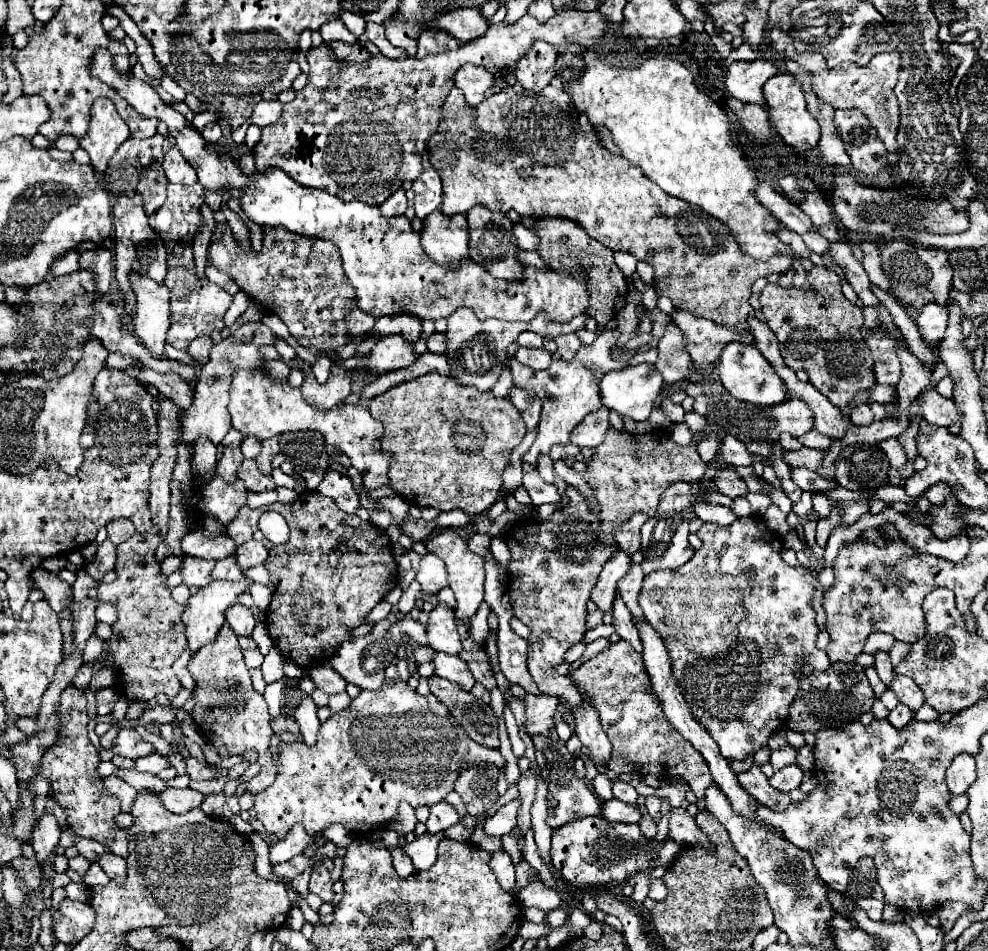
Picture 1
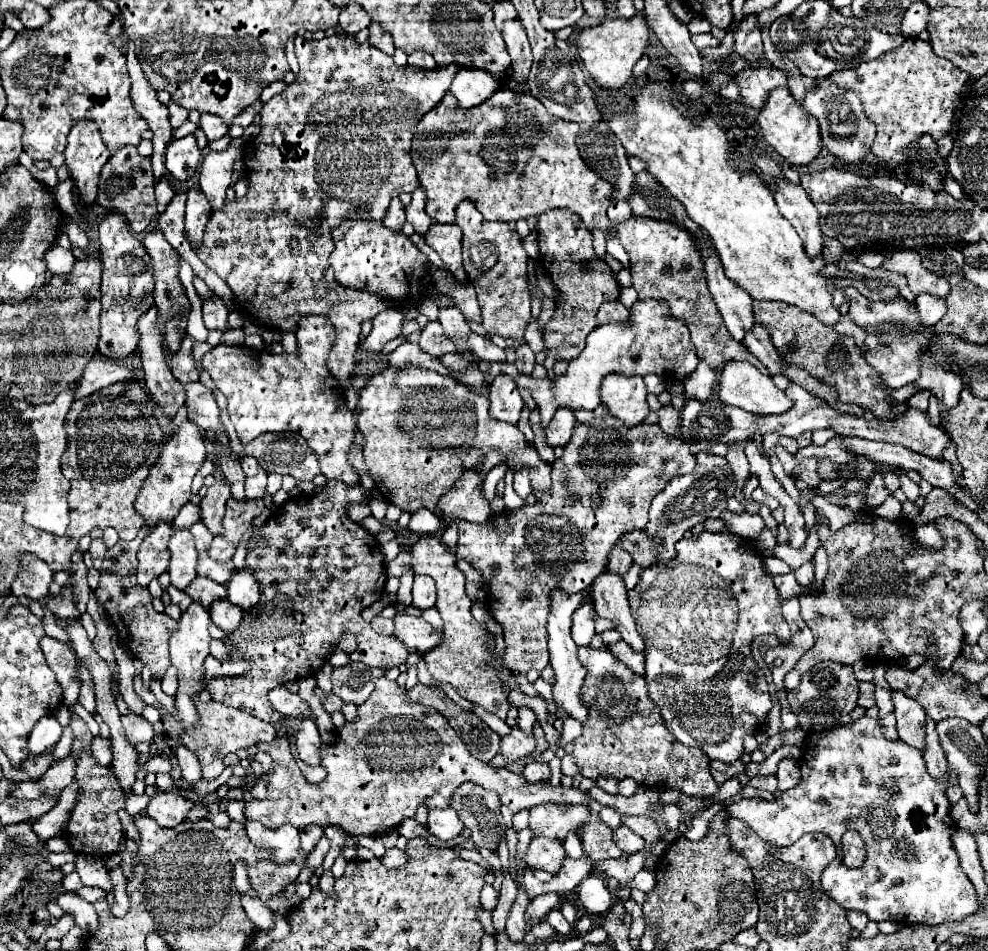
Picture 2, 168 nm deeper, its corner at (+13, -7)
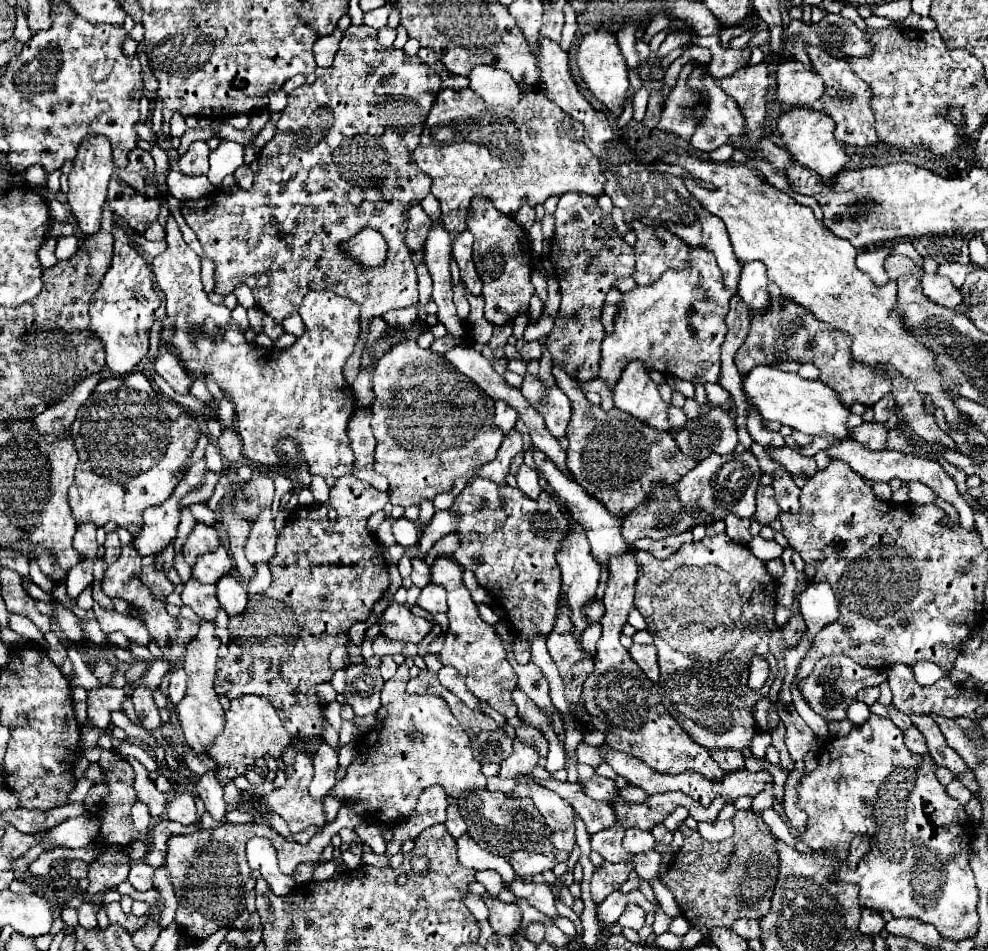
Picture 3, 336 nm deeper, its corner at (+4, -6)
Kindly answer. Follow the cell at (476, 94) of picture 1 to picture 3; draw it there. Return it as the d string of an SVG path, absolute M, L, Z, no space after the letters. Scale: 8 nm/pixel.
M476 66L468 74L470 88L488 104L488 106L504 106L514 108L520 100L520 88L512 80L512 76L494 66Z

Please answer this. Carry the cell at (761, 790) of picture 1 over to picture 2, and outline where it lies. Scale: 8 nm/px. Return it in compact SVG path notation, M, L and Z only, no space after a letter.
M711 761L711 775L713 775L713 779L715 779L719 785L725 783L727 779L731 779L733 775L741 773L741 771L745 771L745 765L743 765L741 761L735 761L735 763L731 763L731 765L719 763L719 761Z

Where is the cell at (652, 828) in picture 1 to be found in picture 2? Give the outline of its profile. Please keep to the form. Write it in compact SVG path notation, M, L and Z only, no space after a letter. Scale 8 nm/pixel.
M621 825L615 833L613 833L613 841L619 849L623 849L625 853L637 853L645 847L645 841L643 837L635 835L627 825Z

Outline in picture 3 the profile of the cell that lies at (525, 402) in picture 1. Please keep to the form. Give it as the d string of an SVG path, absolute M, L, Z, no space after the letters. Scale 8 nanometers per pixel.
M496 400L496 414L494 414L494 424L504 432L508 434L514 424L518 420L518 412L514 408L510 408L508 404L504 404L502 400Z

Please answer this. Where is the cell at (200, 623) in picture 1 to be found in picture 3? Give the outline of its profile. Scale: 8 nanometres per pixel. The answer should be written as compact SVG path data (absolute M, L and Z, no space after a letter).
M202 622L200 624L200 632L196 638L192 638L186 646L186 656L184 656L184 670L188 674L188 690L186 696L182 698L182 702L176 706L176 714L180 718L184 736L188 746L196 752L202 754L206 752L206 746L210 746L214 742L214 738L220 734L222 726L224 726L224 710L218 702L218 694L214 692L214 674L216 674L216 660L218 660L218 646L220 640L214 634L216 624L214 622Z

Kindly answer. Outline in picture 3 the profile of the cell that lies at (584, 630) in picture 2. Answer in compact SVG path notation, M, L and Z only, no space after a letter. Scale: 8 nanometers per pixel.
M590 624L590 626L584 630L584 634L582 634L582 648L584 648L586 652L594 654L594 652L596 652L596 642L600 640L600 636L602 636L602 626L600 626L600 624Z

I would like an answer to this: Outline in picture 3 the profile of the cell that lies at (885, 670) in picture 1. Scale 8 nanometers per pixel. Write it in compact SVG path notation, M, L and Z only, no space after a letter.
M892 704L888 706L888 718L900 728L900 730L906 730L906 728L910 728L910 716L908 714L902 714L898 708L894 708Z

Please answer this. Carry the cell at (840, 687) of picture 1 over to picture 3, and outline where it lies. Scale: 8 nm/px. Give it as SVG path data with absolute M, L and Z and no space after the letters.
M824 656L816 662L812 674L798 684L802 698L810 704L810 708L820 714L826 722L830 720L844 720L848 706L856 700L858 690L868 686L880 686L886 680L884 670L872 670L856 664L848 656Z

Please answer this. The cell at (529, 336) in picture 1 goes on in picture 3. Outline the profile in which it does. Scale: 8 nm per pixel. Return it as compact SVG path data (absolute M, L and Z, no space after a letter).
M472 198L468 208L468 230L474 234L474 262L484 284L484 316L494 326L510 324L518 314L528 312L530 298L534 296L532 274L532 252L530 242L522 226L514 222L512 216L500 214L488 198Z

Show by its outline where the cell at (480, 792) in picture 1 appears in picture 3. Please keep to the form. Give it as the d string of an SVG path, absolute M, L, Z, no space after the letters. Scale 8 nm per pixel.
M488 788L482 790L466 790L458 798L460 812L468 824L470 836L476 844L496 856L508 856L516 850L528 852L552 852L556 854L556 862L564 862L564 854L560 850L552 850L552 842L548 842L548 826L544 826L544 818L536 810L530 798L516 798L510 800L502 792L490 792Z

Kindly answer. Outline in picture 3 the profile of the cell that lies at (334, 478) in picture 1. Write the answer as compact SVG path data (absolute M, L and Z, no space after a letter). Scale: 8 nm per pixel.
M386 518L386 520L380 524L376 536L378 536L378 540L380 540L382 544L386 544L386 546L394 544L394 538L392 538L392 518Z

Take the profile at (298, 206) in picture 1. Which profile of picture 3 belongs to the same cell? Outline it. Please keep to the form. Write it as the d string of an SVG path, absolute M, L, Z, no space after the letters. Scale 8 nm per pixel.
M362 228L350 242L344 244L350 258L362 268L376 268L386 262L386 240L372 228Z

